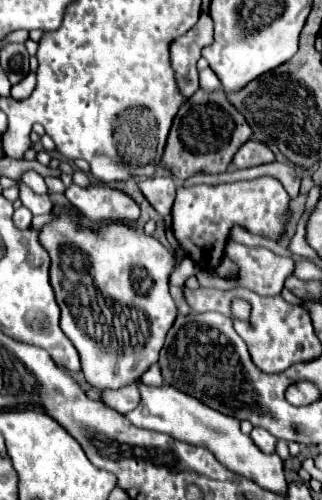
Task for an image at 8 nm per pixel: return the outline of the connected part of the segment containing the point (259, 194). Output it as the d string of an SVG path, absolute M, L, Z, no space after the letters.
M260 177L252 181L236 181L224 185L178 185L176 201L172 207L172 229L180 247L190 253L190 257L206 269L218 263L224 255L224 247L234 225L246 227L250 233L266 235L278 239L284 229L284 213L288 209L288 193L278 179Z

